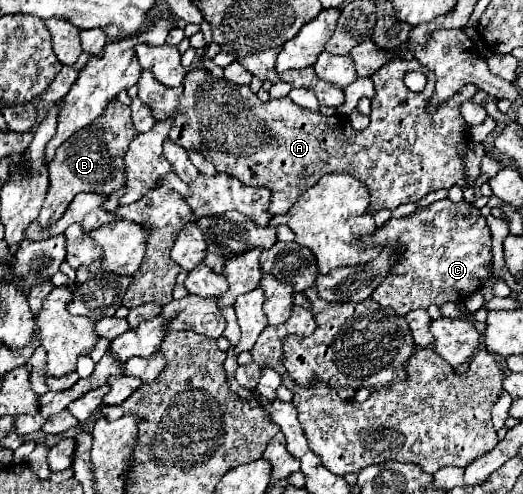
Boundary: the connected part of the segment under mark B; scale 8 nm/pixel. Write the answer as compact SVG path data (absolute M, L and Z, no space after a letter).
M113 99L105 107L105 113L93 125L87 125L85 129L79 129L73 137L69 137L69 141L65 141L57 149L53 161L49 163L49 191L37 219L39 225L51 227L55 221L59 221L77 193L113 193L125 187L127 177L123 157L129 149L129 143L137 135L139 133L135 131L131 121L131 107L121 105L117 99Z

